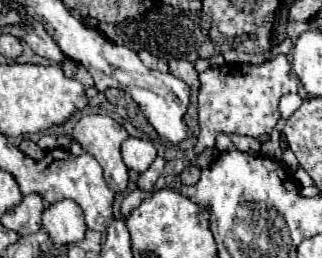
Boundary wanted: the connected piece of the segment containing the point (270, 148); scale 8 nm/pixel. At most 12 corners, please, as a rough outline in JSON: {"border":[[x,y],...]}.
{"border":[[280,118],[261,146],[260,154],[276,160],[282,157],[280,134],[286,118]]}

